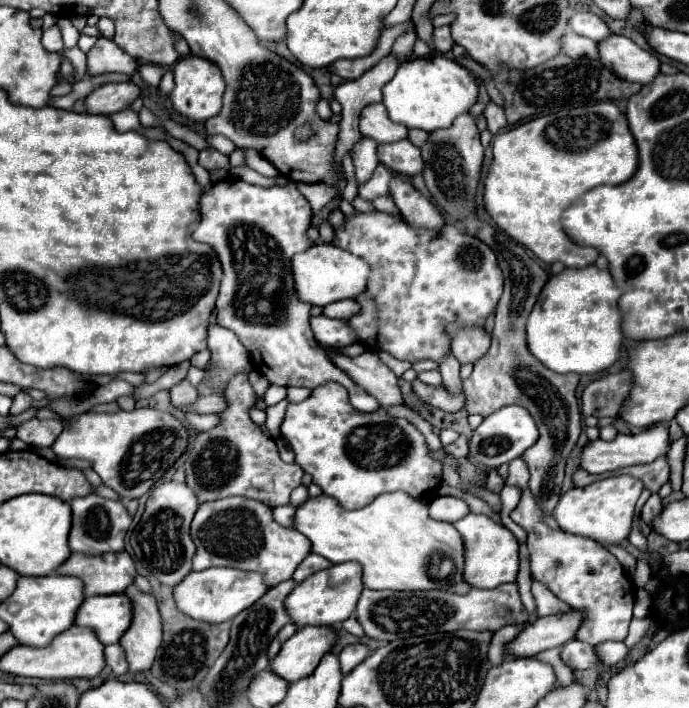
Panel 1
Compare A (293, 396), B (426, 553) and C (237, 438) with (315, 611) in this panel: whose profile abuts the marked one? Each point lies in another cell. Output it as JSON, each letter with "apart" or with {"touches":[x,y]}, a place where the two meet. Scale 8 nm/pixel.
{"A":"apart","B":{"touches":[359,564]},"C":"apart"}

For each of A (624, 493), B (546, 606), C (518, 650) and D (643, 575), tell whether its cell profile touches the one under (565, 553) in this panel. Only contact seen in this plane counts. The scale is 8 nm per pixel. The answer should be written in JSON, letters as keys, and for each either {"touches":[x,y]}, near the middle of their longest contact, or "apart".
{"A":{"touches":[578,535]},"B":{"touches":[553,593]},"C":{"touches":[580,620]},"D":{"touches":[633,583]}}

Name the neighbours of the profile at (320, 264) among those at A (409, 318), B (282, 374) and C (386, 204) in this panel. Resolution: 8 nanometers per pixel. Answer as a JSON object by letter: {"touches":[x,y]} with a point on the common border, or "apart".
{"A":{"touches":[361,258]},"B":{"touches":[294,277]},"C":"apart"}

